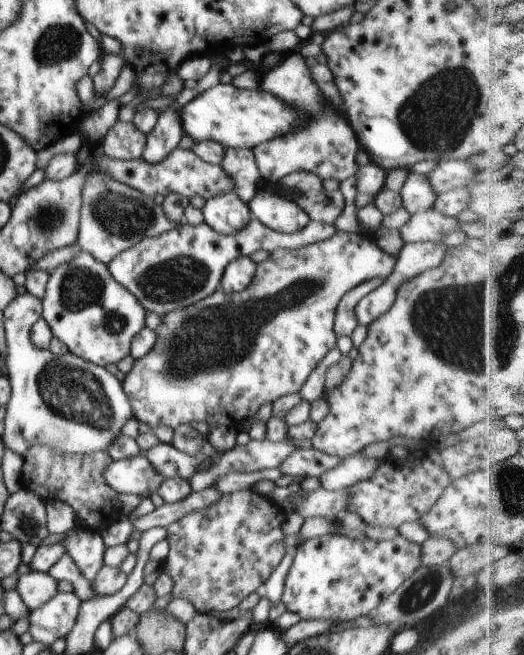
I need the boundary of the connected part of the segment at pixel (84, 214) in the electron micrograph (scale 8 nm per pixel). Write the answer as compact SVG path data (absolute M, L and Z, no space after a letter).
M94 171L86 177L81 195L81 219L75 242L82 251L90 253L106 266L122 251L139 243L142 238L158 236L180 226L166 218L163 205L156 204L151 196L102 171Z

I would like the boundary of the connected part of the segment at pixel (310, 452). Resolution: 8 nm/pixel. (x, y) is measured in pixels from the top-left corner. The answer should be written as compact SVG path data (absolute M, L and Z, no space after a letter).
M316 447L294 449L278 467L283 475L289 474L296 478L316 476L320 478L325 472L343 463L343 458L319 451Z

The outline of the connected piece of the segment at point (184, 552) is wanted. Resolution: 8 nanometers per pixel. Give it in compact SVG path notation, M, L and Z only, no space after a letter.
M249 488L228 493L216 505L191 512L167 526L170 550L162 561L162 571L172 577L174 598L189 600L202 612L237 607L288 558L282 531L286 519L280 504Z

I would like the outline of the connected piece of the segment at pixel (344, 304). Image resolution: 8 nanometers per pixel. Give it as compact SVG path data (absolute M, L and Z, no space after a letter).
M377 276L366 280L342 296L342 300L336 307L336 318L334 318L334 333L337 337L352 336L354 329L359 325L354 311L356 305L363 297L382 286L387 279L387 276Z

